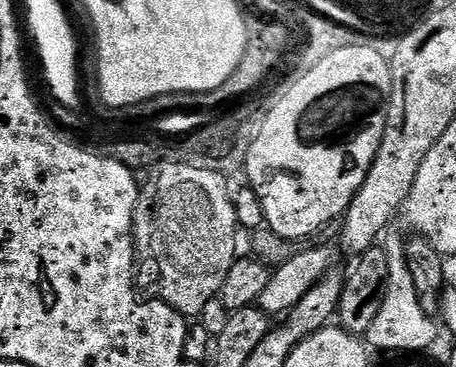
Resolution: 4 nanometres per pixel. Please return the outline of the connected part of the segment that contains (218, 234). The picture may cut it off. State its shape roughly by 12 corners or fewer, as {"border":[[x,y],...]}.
{"border":[[149,170],[136,257],[157,300],[194,319],[232,267],[223,174]]}

